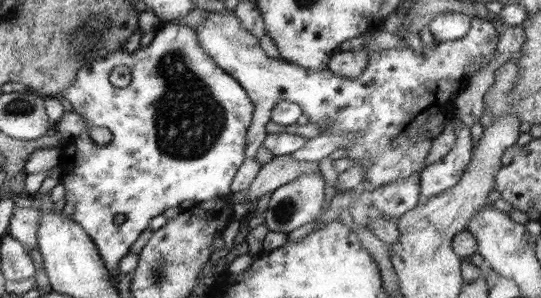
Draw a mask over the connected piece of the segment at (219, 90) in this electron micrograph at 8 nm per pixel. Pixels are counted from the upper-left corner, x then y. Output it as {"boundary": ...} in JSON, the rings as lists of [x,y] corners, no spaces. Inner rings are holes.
{"boundary":[[[165,22],[156,30],[152,42],[145,47],[140,47],[132,53],[122,48],[112,51],[100,59],[86,61],[86,63],[78,69],[74,82],[70,83],[67,89],[60,91],[58,97],[68,100],[73,106],[72,111],[76,112],[76,114],[80,114],[82,120],[86,120],[88,126],[107,128],[112,133],[111,143],[106,144],[106,146],[100,146],[100,144],[94,143],[90,135],[84,131],[82,136],[78,136],[66,143],[66,145],[73,143],[74,148],[76,148],[74,154],[72,154],[72,156],[68,156],[68,154],[66,154],[66,156],[64,155],[64,157],[63,155],[60,156],[60,166],[63,169],[61,183],[65,187],[66,198],[66,206],[64,206],[61,212],[69,220],[76,222],[76,225],[79,225],[85,231],[85,234],[88,234],[88,237],[92,239],[98,252],[100,252],[100,256],[104,258],[104,264],[108,266],[108,270],[110,270],[110,274],[112,274],[112,280],[114,280],[114,278],[118,280],[118,262],[130,252],[130,246],[134,244],[134,241],[138,239],[140,234],[150,227],[152,218],[164,215],[164,212],[170,210],[170,208],[176,208],[176,206],[180,208],[180,205],[185,200],[192,200],[194,204],[198,204],[216,198],[226,198],[231,195],[233,177],[238,173],[240,166],[245,162],[244,150],[246,148],[246,133],[252,122],[254,104],[252,104],[250,97],[240,82],[231,74],[224,72],[224,70],[210,58],[210,54],[208,54],[206,50],[202,50],[202,46],[200,46],[200,42],[198,42],[198,38],[196,38],[196,30],[194,30],[194,28],[188,27],[187,25],[178,25],[173,22]],[[120,65],[130,69],[132,75],[132,81],[128,86],[125,86],[125,88],[116,88],[116,86],[109,82],[110,72]],[[117,214],[122,214],[126,217],[123,224],[116,224],[116,222],[114,222],[114,217]]]}

